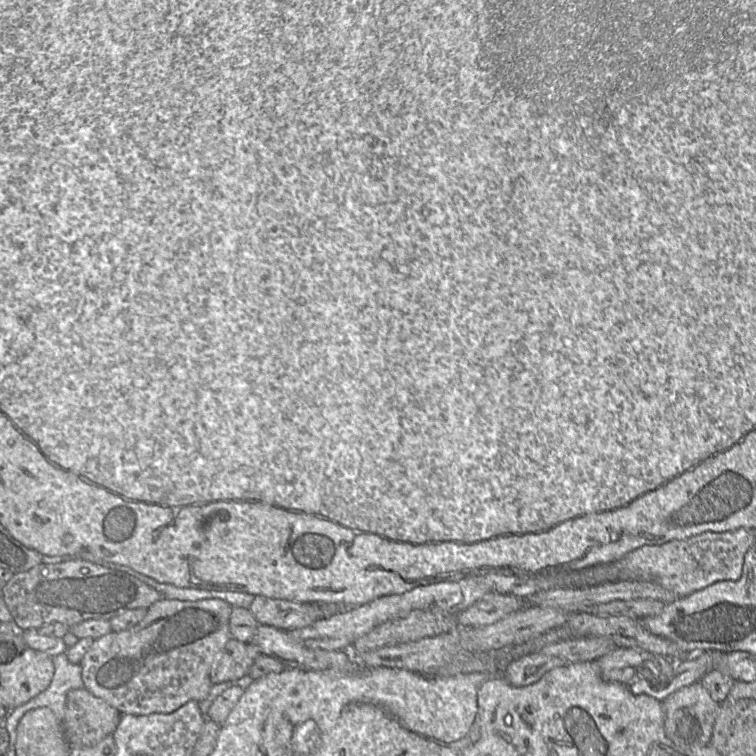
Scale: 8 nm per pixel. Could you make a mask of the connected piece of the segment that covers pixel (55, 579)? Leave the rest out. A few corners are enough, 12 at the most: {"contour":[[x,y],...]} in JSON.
{"contour":[[82,559],[14,574],[2,598],[22,630],[69,628],[163,596]]}

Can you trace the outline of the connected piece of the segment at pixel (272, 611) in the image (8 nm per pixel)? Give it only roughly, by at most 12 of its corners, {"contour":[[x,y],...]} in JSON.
{"contour":[[256,595],[260,625],[293,630],[323,619],[319,604]]}

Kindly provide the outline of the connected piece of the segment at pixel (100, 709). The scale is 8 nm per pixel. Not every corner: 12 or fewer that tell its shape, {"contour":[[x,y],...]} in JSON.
{"contour":[[85,687],[70,690],[62,720],[71,747],[92,747],[121,715]]}

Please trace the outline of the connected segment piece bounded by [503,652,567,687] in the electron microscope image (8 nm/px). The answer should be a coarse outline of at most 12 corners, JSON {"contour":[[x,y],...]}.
{"contour":[[539,652],[508,662],[503,677],[515,687],[537,682],[564,659]]}

